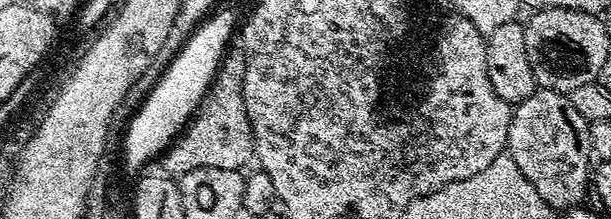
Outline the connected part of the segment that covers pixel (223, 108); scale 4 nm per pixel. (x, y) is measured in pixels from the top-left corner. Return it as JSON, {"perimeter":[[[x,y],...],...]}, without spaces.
{"perimeter":[[[238,47],[231,48],[223,56],[218,71],[210,82],[210,88],[206,90],[206,96],[202,98],[192,120],[185,126],[181,136],[165,150],[160,168],[163,174],[181,175],[200,167],[239,171],[247,168],[245,165],[254,157],[254,133],[250,129],[246,104],[242,98],[242,80],[245,74],[245,52]]]}

